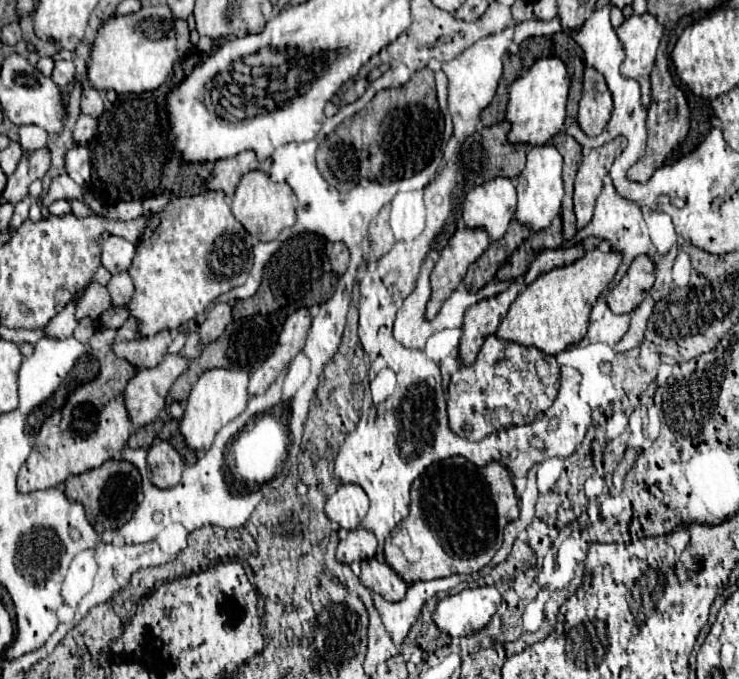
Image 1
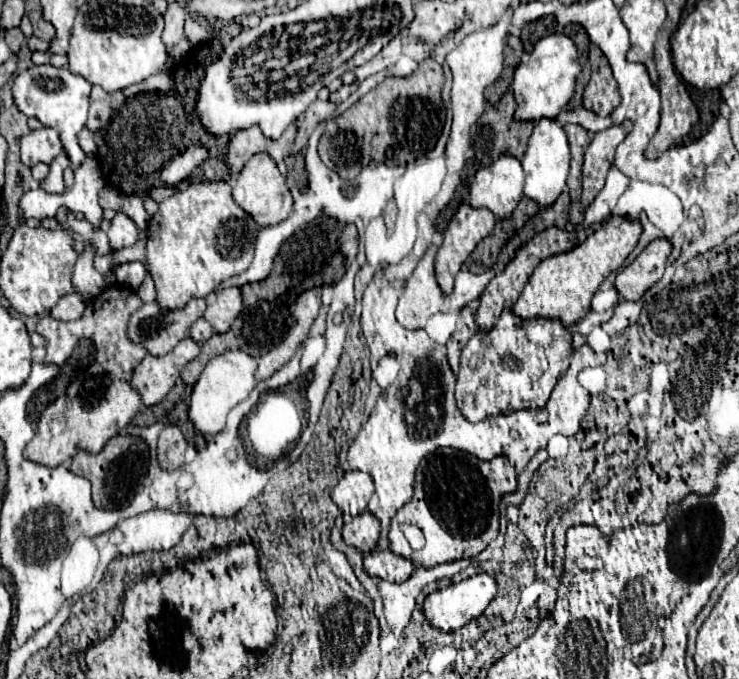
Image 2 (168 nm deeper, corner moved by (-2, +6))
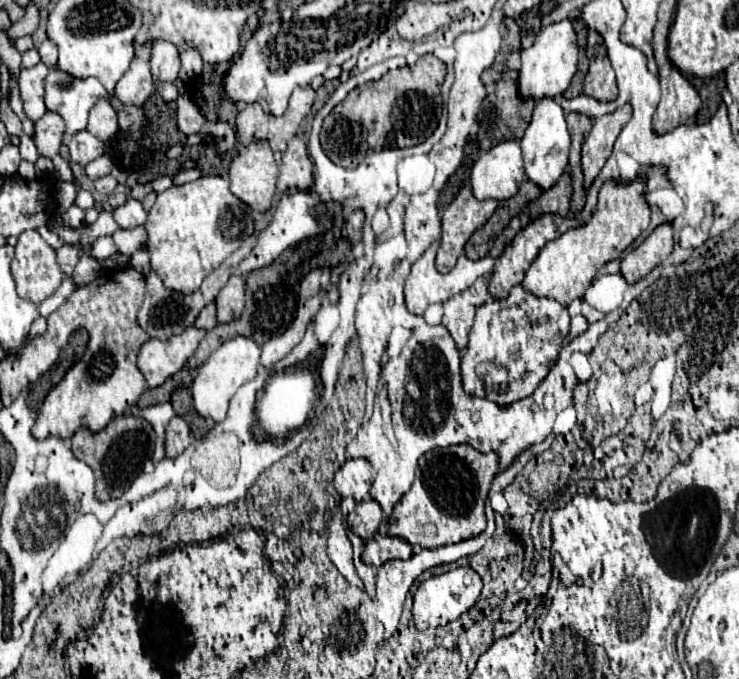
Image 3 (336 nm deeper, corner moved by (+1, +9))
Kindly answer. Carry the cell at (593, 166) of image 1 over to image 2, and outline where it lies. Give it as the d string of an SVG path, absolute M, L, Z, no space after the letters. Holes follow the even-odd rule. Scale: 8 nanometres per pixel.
M625 121L595 133L591 145L585 151L585 163L583 163L583 195L581 195L583 207L589 207L595 195L603 189L607 171L613 163L615 149L627 137L629 131L631 131L631 121Z

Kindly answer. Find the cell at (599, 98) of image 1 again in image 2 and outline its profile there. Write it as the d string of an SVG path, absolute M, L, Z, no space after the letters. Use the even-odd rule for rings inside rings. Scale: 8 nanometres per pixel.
M591 45L589 49L589 65L591 81L585 87L583 105L601 117L607 117L621 103L621 95L617 89L617 81L613 79L609 61L597 45Z

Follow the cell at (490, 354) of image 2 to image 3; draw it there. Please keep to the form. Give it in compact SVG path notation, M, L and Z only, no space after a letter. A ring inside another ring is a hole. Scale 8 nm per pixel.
M514 286L504 300L488 300L476 310L470 342L462 354L462 386L468 396L492 400L500 406L534 394L550 368L558 362L562 340L570 332L570 316L556 300L536 298Z

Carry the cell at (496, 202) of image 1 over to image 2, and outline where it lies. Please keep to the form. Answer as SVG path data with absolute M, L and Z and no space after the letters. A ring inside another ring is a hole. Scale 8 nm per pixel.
M501 155L495 163L477 171L471 183L471 205L487 207L497 217L509 217L523 197L525 173L521 161Z

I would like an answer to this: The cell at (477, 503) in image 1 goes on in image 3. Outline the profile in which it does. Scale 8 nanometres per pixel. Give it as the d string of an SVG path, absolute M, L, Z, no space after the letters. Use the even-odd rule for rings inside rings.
M468 444L436 448L420 458L416 468L416 480L404 500L400 500L390 518L388 534L402 538L410 544L418 544L426 550L470 540L484 532L486 514L484 502L492 480L500 472L498 454L482 454Z

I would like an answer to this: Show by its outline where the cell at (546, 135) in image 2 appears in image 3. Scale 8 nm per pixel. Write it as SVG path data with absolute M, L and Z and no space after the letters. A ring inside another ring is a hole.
M552 98L536 100L534 116L526 128L524 138L520 140L520 146L522 146L522 156L524 156L526 178L534 182L538 188L550 190L568 166L568 148L570 148L570 134L566 130L564 110L560 108L558 102L554 102Z

